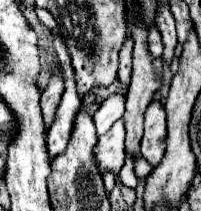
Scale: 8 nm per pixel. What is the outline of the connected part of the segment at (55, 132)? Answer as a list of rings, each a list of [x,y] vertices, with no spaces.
[[[52,29],[52,39],[54,39],[54,49],[56,49],[56,55],[58,55],[58,63],[62,65],[62,75],[64,75],[64,93],[62,93],[62,101],[56,109],[56,115],[54,115],[54,123],[50,125],[48,133],[46,133],[46,141],[48,141],[48,151],[50,151],[50,157],[56,157],[60,155],[66,145],[68,145],[68,139],[70,139],[70,133],[72,133],[72,125],[74,125],[74,117],[82,105],[78,93],[76,93],[76,83],[74,83],[74,71],[72,71],[72,65],[70,65],[70,55],[66,51],[66,47],[62,45],[58,31]]]

